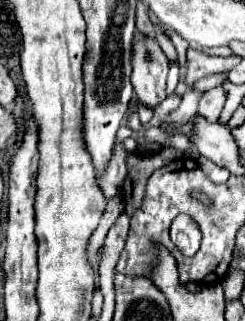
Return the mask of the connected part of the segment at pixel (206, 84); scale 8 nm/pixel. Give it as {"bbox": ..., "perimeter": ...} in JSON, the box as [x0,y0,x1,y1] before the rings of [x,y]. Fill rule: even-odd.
{"bbox":[191,74,225,90],"perimeter":[[[211,74],[211,76],[205,76],[205,78],[201,78],[199,82],[195,82],[193,86],[191,86],[191,90],[211,90],[211,88],[215,88],[215,86],[219,86],[221,82],[225,80],[225,74]]]}

